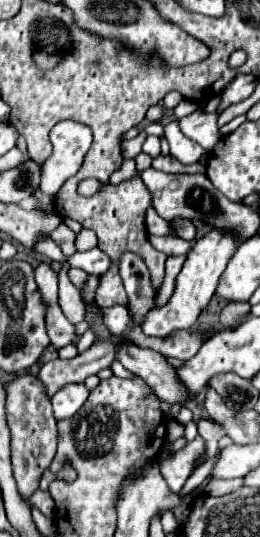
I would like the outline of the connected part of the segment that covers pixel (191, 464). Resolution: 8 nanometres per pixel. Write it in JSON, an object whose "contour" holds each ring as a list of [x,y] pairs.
{"contour":[[[196,437],[192,443],[184,445],[178,455],[172,457],[172,461],[160,465],[160,471],[164,473],[164,479],[168,481],[172,491],[182,491],[186,479],[194,473],[194,469],[198,467],[196,461],[204,455],[206,445],[200,437]]]}

